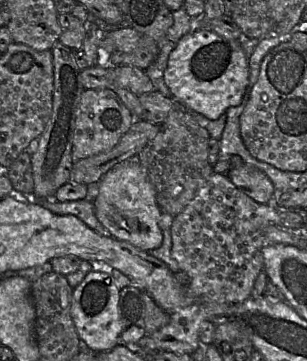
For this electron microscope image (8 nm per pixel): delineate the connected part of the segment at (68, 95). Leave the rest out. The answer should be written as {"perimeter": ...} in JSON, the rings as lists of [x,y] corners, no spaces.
{"perimeter":[[[56,42],[51,53],[54,72],[52,113],[45,130],[37,140],[36,151],[31,154],[33,195],[38,199],[53,196],[59,187],[69,181],[73,165],[71,154],[76,109],[81,93],[85,90],[80,82],[80,69],[75,62],[74,50],[61,42]]]}

